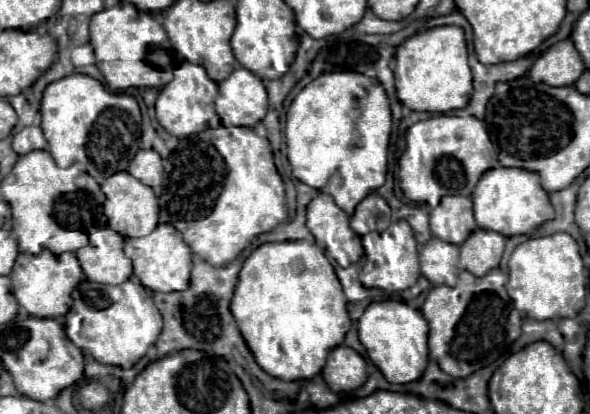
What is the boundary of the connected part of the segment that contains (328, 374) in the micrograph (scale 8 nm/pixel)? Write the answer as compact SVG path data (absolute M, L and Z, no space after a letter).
M338 345L328 355L322 377L334 393L354 391L366 381L366 361L354 349Z

